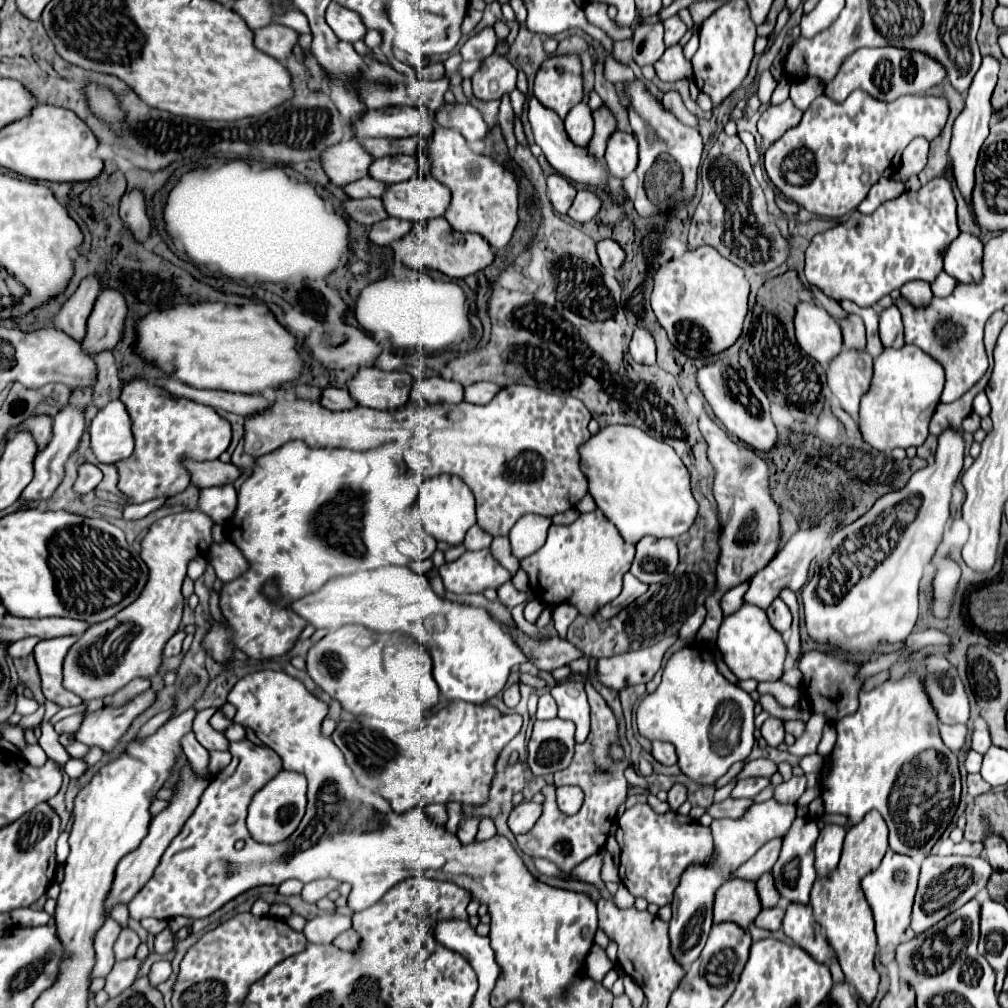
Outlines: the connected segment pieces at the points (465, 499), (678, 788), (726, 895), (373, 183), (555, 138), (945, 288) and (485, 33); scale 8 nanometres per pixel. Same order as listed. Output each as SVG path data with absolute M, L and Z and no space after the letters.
M438 476L430 478L420 486L420 494L416 498L416 514L424 524L424 530L436 538L438 542L446 542L458 546L464 542L466 532L476 524L474 514L474 496L470 488L456 476Z
M674 784L674 786L668 790L670 808L672 808L672 810L678 810L684 800L686 800L686 786L684 786L684 784Z
M732 878L720 886L714 900L714 922L736 922L748 928L760 914L762 904L754 880Z
M368 178L368 180L358 180L356 184L346 186L344 192L346 192L350 198L372 198L372 196L380 198L380 196L384 196L386 188L388 188L388 186L384 186L382 182Z
M518 70L518 84L516 86L526 96L526 102L528 102L528 120L532 124L532 132L534 132L536 144L542 148L546 160L554 166L554 170L558 170L570 182L580 184L580 186L586 186L586 188L594 188L596 190L596 188L608 186L608 176L606 176L606 172L602 168L602 162L596 160L596 158L592 158L592 156L588 156L586 148L578 148L578 146L574 146L568 140L568 136L564 132L564 120L556 112L552 112L550 108L544 108L536 100L534 94L528 94L528 78L526 78L526 74L522 70Z
M940 272L940 276L938 276L938 278L934 280L934 284L932 284L932 292L934 292L934 296L944 298L944 296L950 296L950 294L954 292L956 284L958 284L956 278L948 276L946 272Z
M492 26L480 30L478 34L474 34L470 40L466 40L466 44L460 48L460 54L464 60L474 60L474 58L488 58L494 52L498 38Z

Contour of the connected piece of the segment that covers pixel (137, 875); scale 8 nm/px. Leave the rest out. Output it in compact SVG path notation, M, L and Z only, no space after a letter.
M190 766L184 768L184 774L182 774L182 782L176 790L176 796L170 800L170 806L166 810L162 810L158 816L152 818L152 824L150 824L150 832L148 836L144 838L144 844L140 844L140 848L136 848L136 852L130 852L128 856L124 856L124 860L120 860L120 864L116 866L116 876L114 876L114 882L112 882L112 888L108 892L108 898L104 902L104 908L106 908L106 916L110 916L112 908L118 906L118 904L128 904L140 890L142 886L150 880L154 868L158 866L160 862L160 856L164 854L164 850L168 848L168 844L178 836L178 832L182 830L184 822L190 818L190 814L194 812L194 808L198 806L198 800L204 792L204 788L208 786L206 780L200 780L192 774Z

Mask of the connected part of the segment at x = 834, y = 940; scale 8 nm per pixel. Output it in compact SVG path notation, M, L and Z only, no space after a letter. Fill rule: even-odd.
M868 812L862 822L848 828L838 866L830 874L818 876L810 892L810 906L814 910L814 920L826 930L826 938L838 954L846 980L856 988L858 998L862 998L868 1006L876 996L880 978L878 972L874 970L874 952L876 952L874 916L860 888L860 880L880 866L886 850L888 850L888 826L878 812Z

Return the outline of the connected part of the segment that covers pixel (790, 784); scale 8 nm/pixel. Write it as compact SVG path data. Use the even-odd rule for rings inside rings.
M792 776L788 782L776 786L774 796L782 804L796 804L798 798L804 794L804 790L806 790L806 778L804 776Z

